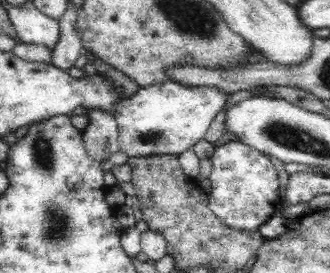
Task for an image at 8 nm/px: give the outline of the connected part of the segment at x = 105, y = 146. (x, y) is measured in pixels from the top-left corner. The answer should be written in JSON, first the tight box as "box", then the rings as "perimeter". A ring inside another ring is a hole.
{"box":[82,109,120,163],"perimeter":[[[92,109],[88,110],[86,117],[88,124],[82,130],[82,139],[85,150],[93,160],[96,160],[99,163],[109,160],[111,154],[115,154],[115,152],[120,150],[118,141],[118,124],[114,114],[100,109]]]}

